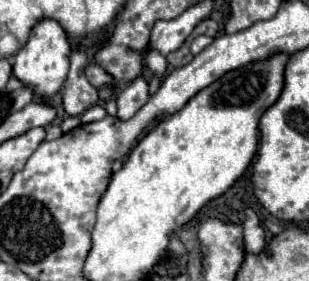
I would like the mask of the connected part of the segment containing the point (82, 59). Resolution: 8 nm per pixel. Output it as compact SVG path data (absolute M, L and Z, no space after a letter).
M72 51L70 55L70 73L64 83L64 109L68 115L82 115L88 107L98 101L98 89L92 87L84 75L88 57L84 51Z

